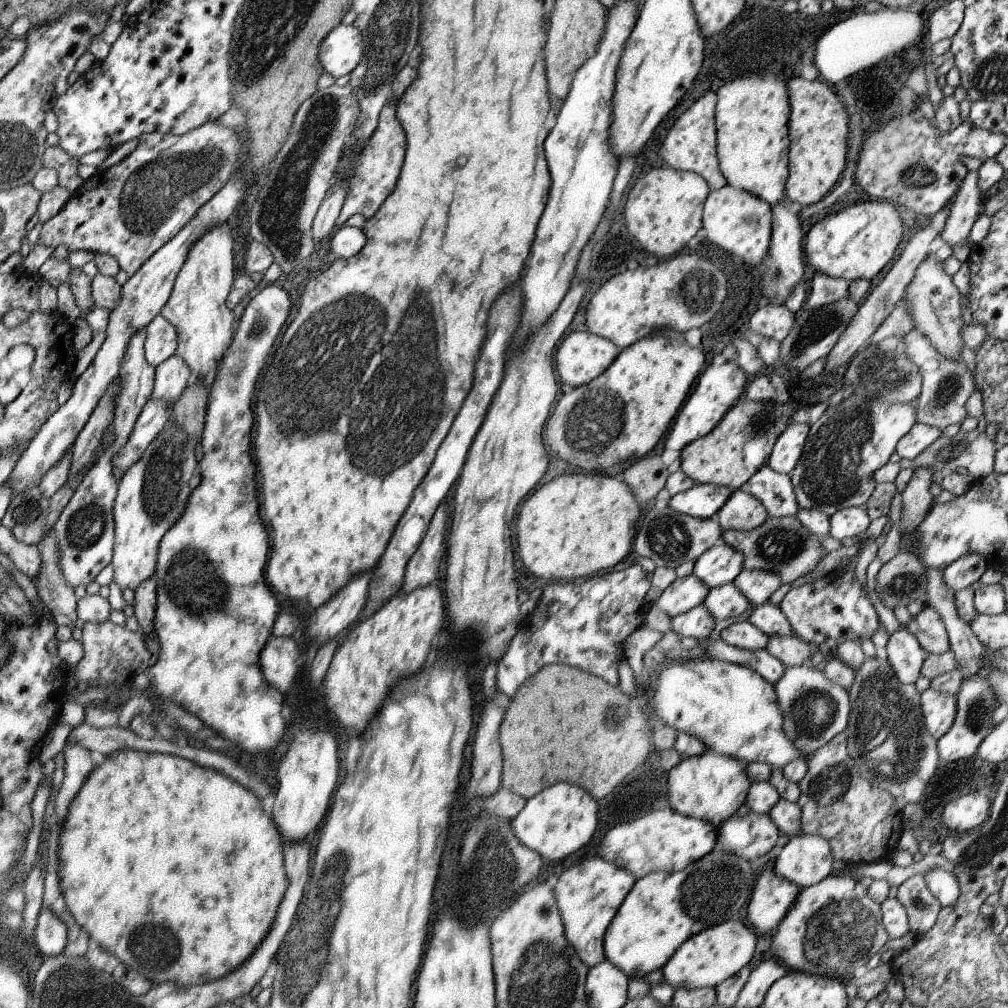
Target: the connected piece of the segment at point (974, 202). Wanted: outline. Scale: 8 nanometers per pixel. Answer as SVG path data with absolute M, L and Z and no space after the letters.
M977 170L967 171L951 205L941 237L950 246L968 240L968 234L974 222L982 214L983 194L978 188L979 174Z

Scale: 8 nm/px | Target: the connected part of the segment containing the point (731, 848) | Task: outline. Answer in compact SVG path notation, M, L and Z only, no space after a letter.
M750 811L744 816L734 813L718 827L718 845L722 850L735 854L736 858L753 861L764 854L768 854L781 833L769 813L758 814Z

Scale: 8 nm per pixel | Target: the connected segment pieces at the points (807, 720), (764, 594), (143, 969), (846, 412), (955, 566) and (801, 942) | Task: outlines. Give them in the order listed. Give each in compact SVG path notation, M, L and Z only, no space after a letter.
M808 664L787 667L774 688L783 710L784 732L799 751L813 753L848 726L851 711L849 691L828 680L822 671Z
M744 568L733 580L733 583L753 606L758 607L768 601L774 591L783 584L780 575L775 572Z
M128 749L109 754L106 760L99 766L95 766L95 769L86 777L85 783L79 790L79 793L72 799L61 826L62 830L59 835L60 843L57 850L59 864L57 875L59 876L59 890L66 902L66 909L72 913L74 920L78 923L81 930L84 928L84 930L88 932L90 940L96 941L100 946L105 947L105 949L116 956L116 958L120 958L122 963L128 965L132 972L144 975L148 980L151 980L154 985L159 985L163 982L175 982L177 985L185 987L201 985L218 980L228 973L231 973L237 966L240 966L244 961L247 961L247 958L254 953L256 946L258 946L266 934L268 934L274 916L276 916L276 908L280 906L280 900L282 900L282 896L284 896L284 892L286 892L286 889L288 888L289 882L286 876L286 870L284 870L282 837L279 832L276 832L277 826L274 826L274 822L270 820L270 816L264 814L264 810L262 810L258 798L250 792L250 789L246 790L246 788L242 788L240 784L236 784L234 780L230 780L230 777L226 778L224 773L220 774L220 772L216 772L216 770L210 767L200 766L199 763L192 762L191 760L179 756L173 756L168 753L149 753L146 751Z
M860 396L847 399L836 398L809 428L808 438L804 445L805 449L798 464L790 473L799 508L818 509L831 517L840 509L864 507L877 485L873 477L875 470L882 468L889 462L888 460L895 451L900 438L916 423L915 408L916 403L889 405L883 399L864 401Z
M968 553L951 562L942 570L943 581L954 592L971 587L978 582L988 567L987 559L976 553Z
M834 872L818 884L803 888L772 935L772 952L787 968L847 980L852 977L856 968L866 965L872 956L878 954L889 940L882 922L881 905L870 898L868 889L854 875L846 872Z

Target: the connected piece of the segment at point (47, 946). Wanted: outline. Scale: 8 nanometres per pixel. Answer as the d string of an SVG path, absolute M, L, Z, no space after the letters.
M48 907L41 908L33 935L38 948L47 957L60 955L66 946L68 926L66 922Z

